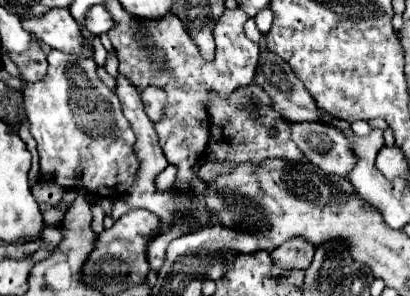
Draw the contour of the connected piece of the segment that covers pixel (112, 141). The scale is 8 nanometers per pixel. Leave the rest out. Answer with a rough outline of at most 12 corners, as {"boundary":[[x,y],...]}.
{"boundary":[[94,60],[24,88],[40,174],[122,198],[134,132]]}

